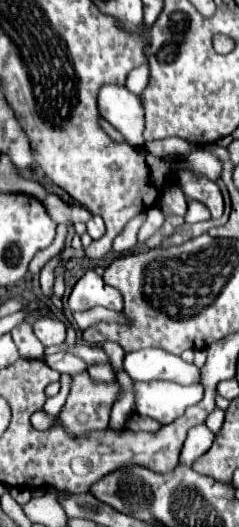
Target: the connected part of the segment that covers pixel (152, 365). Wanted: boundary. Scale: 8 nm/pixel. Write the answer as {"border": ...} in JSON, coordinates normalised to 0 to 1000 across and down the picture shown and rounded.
{"border":[[[603,660],[536,668],[519,676],[519,702],[552,721],[711,721],[745,729],[837,725],[837,702],[812,691],[770,687],[753,676],[686,668],[669,660]]]}

